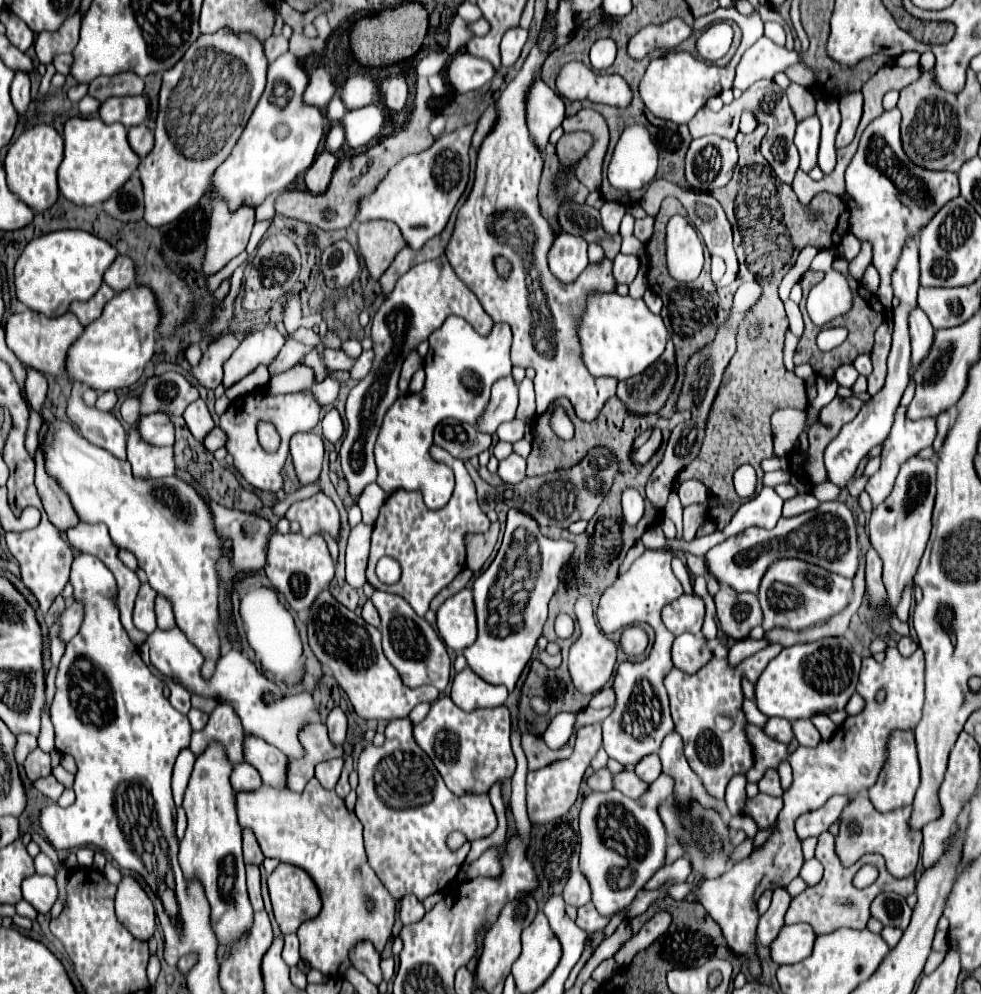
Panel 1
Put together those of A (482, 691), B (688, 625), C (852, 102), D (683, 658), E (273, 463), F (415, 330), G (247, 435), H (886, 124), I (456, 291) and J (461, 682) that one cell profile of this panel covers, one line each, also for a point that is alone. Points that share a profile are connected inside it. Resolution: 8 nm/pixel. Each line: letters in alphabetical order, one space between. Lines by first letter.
A J
B
C
D
E G
F I
H

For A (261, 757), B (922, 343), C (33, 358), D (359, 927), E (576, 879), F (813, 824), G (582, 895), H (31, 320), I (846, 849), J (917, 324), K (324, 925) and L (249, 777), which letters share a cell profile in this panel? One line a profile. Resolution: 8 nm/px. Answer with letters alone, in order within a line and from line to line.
A
B J
C H
D K
E G
F
I
L

